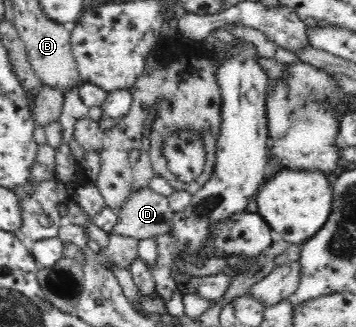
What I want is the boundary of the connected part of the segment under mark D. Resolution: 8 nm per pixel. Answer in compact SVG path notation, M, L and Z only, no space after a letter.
M148 187L139 189L131 193L120 209L113 233L136 240L154 238L168 233L173 214L167 197Z

